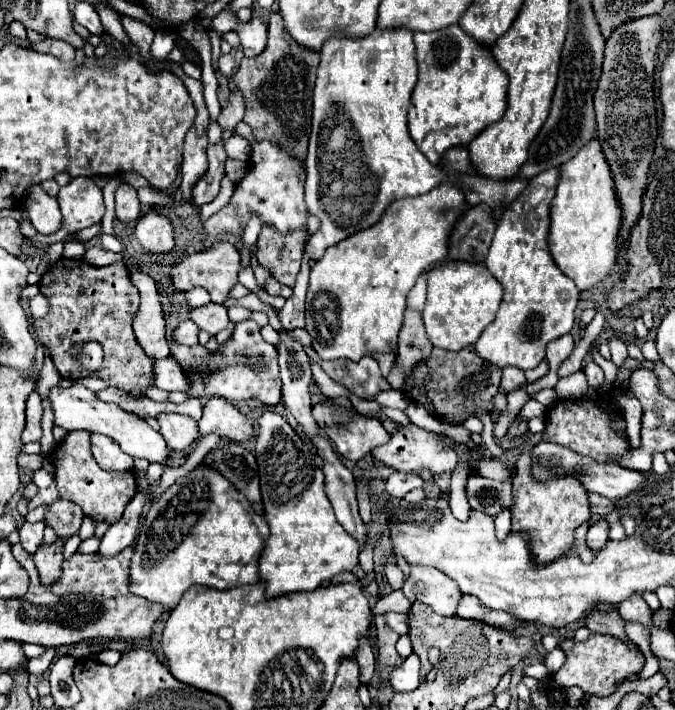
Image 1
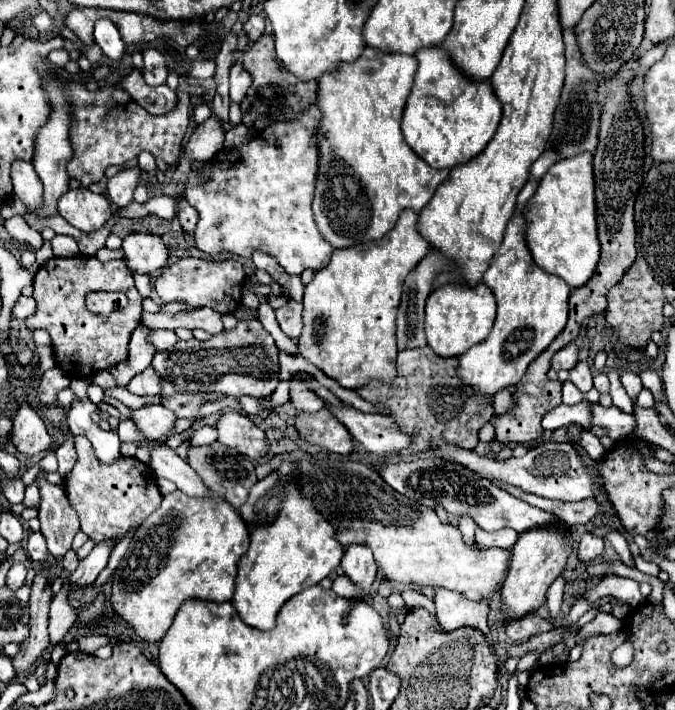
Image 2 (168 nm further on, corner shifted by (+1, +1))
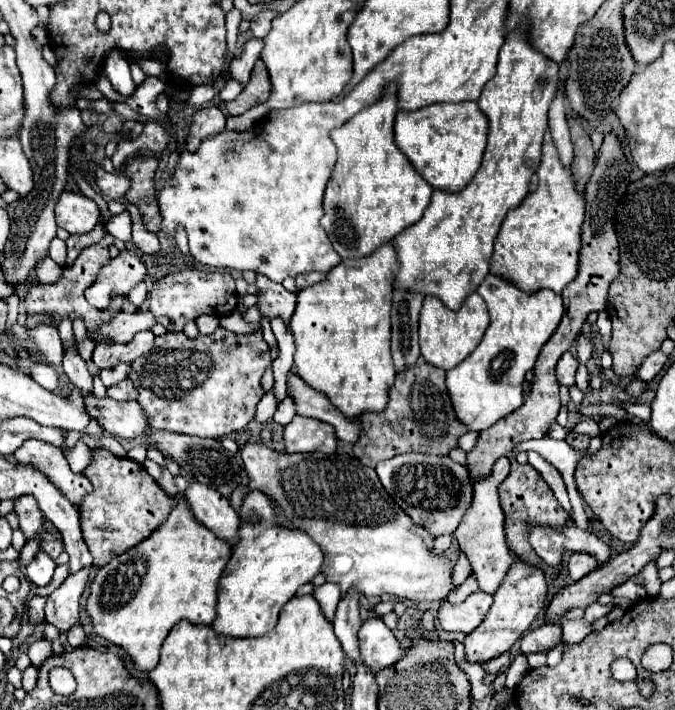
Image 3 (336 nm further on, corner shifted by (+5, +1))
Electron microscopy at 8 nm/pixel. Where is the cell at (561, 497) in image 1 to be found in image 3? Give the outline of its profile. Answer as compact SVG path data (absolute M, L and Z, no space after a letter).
M516 557L510 571L506 573L506 579L494 593L494 603L492 603L486 619L480 623L478 629L474 629L472 633L466 635L466 641L464 641L466 659L482 663L492 657L498 657L504 651L510 651L510 647L522 637L524 631L528 631L528 627L532 625L536 615L544 607L546 591L548 591L548 581L546 581L544 571L536 565L522 561L520 557Z

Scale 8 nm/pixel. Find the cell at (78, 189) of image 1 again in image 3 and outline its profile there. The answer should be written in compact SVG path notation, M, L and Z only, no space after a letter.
M64 191L56 203L56 223L68 233L88 233L100 221L98 205L82 193Z

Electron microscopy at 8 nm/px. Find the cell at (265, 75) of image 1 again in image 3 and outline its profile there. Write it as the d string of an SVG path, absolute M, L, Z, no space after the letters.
M262 59L256 61L256 67L252 71L252 79L250 83L242 89L242 93L226 103L226 109L230 115L242 115L246 113L250 107L254 105L260 105L260 103L266 103L268 97L270 97L270 89L272 89L272 83L268 79L268 69L264 65Z

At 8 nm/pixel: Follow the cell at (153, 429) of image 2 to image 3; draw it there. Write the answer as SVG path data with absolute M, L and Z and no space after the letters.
M86 395L84 401L90 417L96 417L102 429L116 437L134 441L144 437L146 429L150 427L138 401L114 401L110 397L98 399L94 395Z

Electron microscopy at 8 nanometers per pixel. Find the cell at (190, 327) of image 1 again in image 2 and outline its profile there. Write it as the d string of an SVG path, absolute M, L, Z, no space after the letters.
M166 329L150 331L148 343L150 343L156 351L166 351L166 349L172 349L172 347L178 343L178 337L176 337L174 331L166 331Z

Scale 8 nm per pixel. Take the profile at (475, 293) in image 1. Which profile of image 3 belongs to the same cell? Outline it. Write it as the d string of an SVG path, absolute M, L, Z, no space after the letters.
M472 293L470 297L466 297L466 301L462 303L458 311L448 309L446 305L442 305L438 297L428 295L424 299L420 312L420 331L418 331L420 333L420 353L428 363L438 365L448 371L476 349L488 323L490 323L488 307L486 307L486 301L478 293Z

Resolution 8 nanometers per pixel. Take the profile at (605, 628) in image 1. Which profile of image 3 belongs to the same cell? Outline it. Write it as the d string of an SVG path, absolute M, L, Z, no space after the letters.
M504 653L504 655L500 655L500 657L494 657L494 659L490 659L488 663L486 663L486 667L484 667L484 671L486 674L496 674L499 676L502 673L505 673L510 667L510 655L508 653Z

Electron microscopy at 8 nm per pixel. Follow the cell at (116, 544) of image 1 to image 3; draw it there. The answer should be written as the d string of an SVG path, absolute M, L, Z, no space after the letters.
M90 567L80 569L76 573L70 573L64 583L48 595L46 601L46 621L52 623L60 631L60 641L67 642L67 633L76 621L78 621L78 605L82 591L90 579Z

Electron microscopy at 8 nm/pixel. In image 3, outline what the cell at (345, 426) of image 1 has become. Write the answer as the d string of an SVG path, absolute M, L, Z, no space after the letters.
M296 415L286 427L284 427L284 443L288 453L326 453L332 455L336 451L336 433L334 427L318 421Z

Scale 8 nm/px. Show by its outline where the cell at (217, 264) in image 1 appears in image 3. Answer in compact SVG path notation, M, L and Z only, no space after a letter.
M186 269L154 281L150 291L150 311L156 315L158 323L162 323L168 331L182 331L188 321L196 321L200 315L224 317L236 311L236 307L238 293L234 287L234 279L232 275L220 271Z

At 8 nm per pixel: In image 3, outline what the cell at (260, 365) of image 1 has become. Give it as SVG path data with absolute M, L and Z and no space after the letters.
M220 327L212 335L200 335L198 339L188 339L184 333L166 333L162 337L156 337L154 349L132 363L128 377L138 389L138 403L150 419L150 427L220 439L224 435L242 431L248 421L254 419L256 405L264 395L260 381L270 363L270 347L262 339L262 329L248 335L236 335Z

